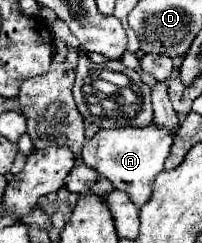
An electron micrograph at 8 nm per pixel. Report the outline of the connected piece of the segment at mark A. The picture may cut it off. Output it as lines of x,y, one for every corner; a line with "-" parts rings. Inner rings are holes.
155,123
147,127
121,127
121,129
101,129
83,145
83,161
91,165
99,175
107,177
115,189
125,191
135,207
143,207
151,197
153,179
163,171
163,163
169,155
173,137
169,131
159,129

